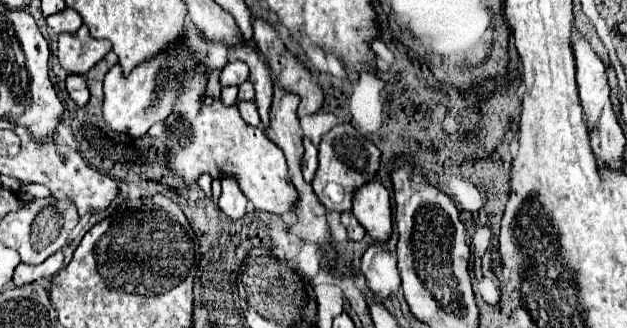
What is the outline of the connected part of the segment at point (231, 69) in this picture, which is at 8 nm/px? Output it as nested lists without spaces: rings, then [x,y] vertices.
[[[231,60],[223,70],[221,70],[221,76],[219,76],[219,84],[221,88],[225,86],[239,86],[241,82],[245,82],[249,78],[249,68],[245,62],[241,60]]]

